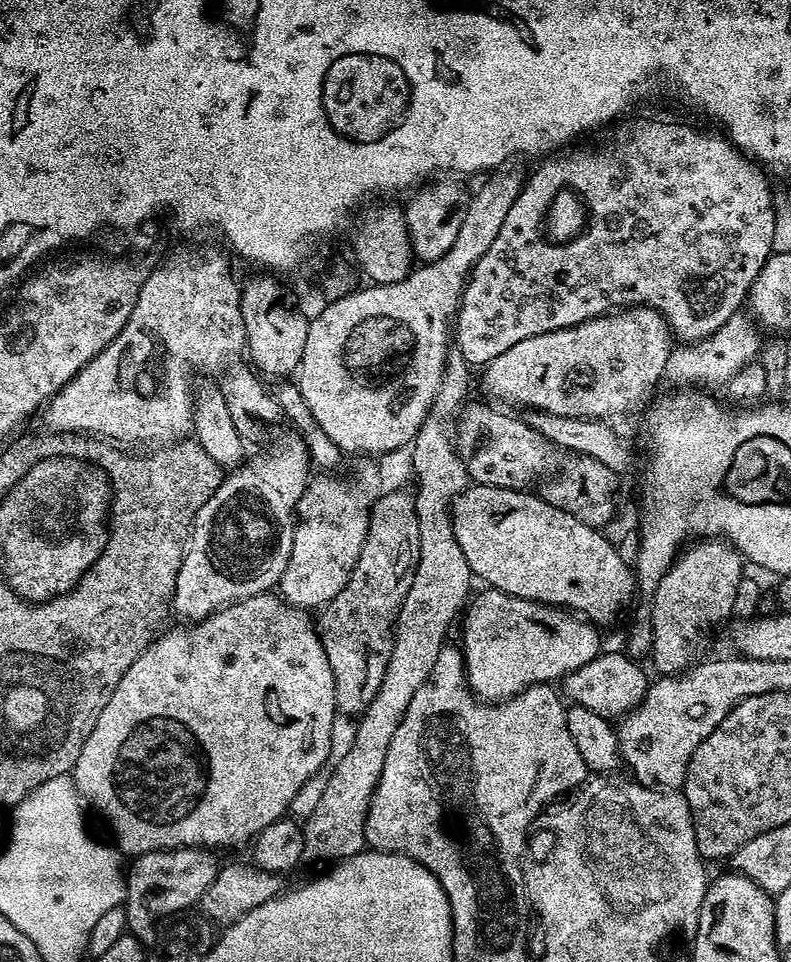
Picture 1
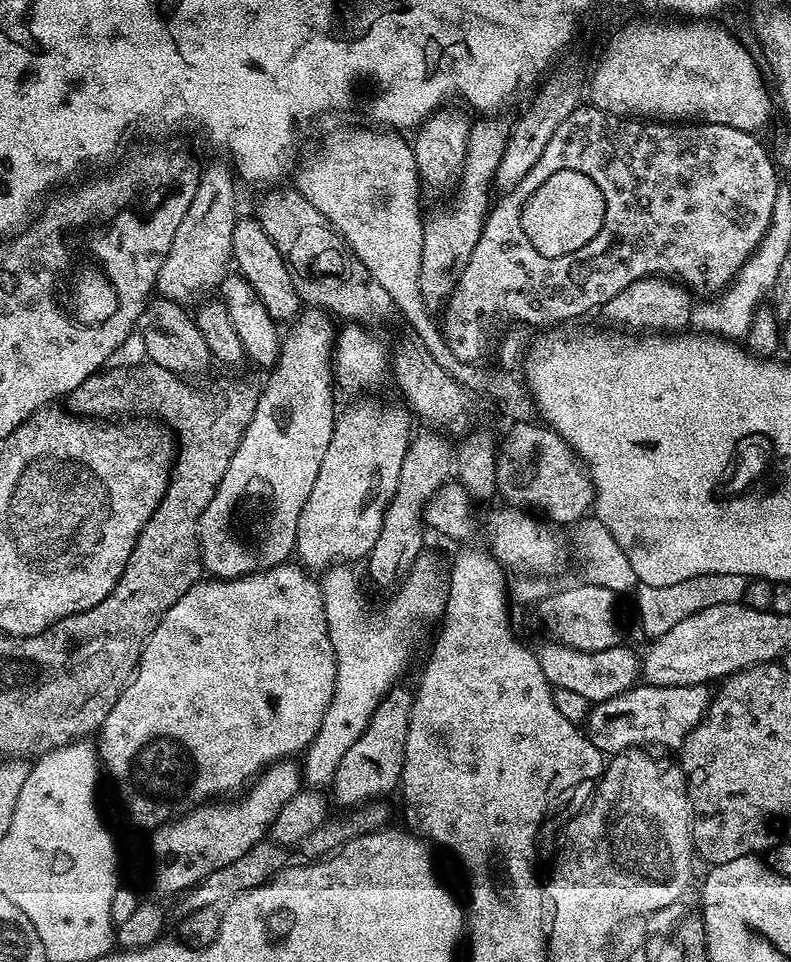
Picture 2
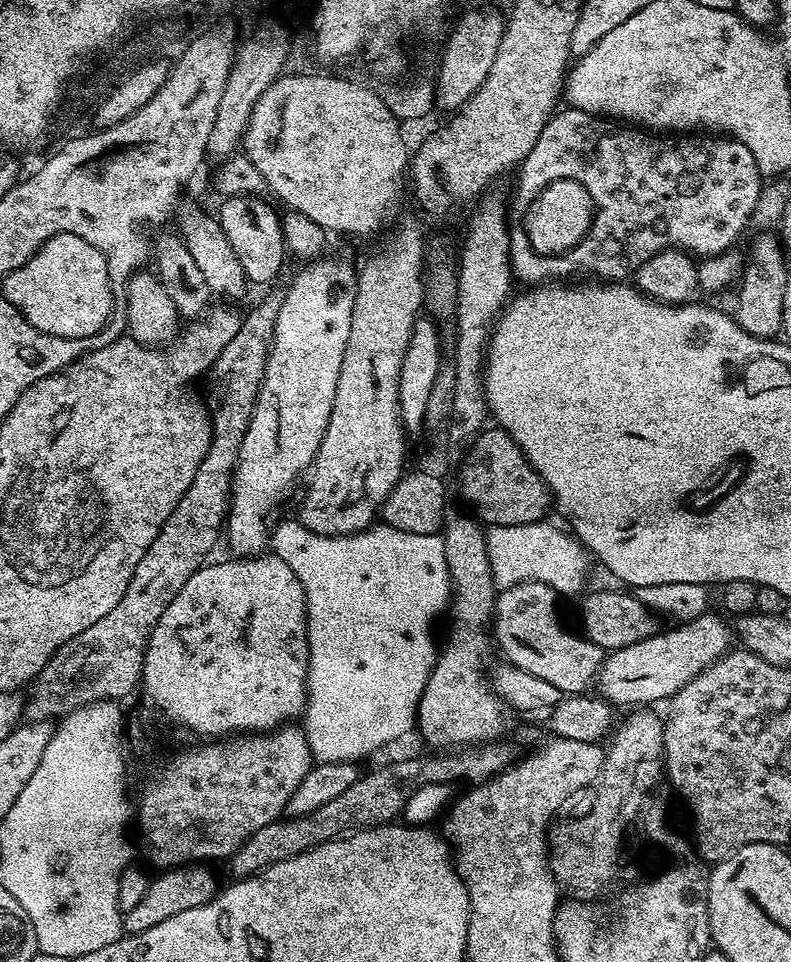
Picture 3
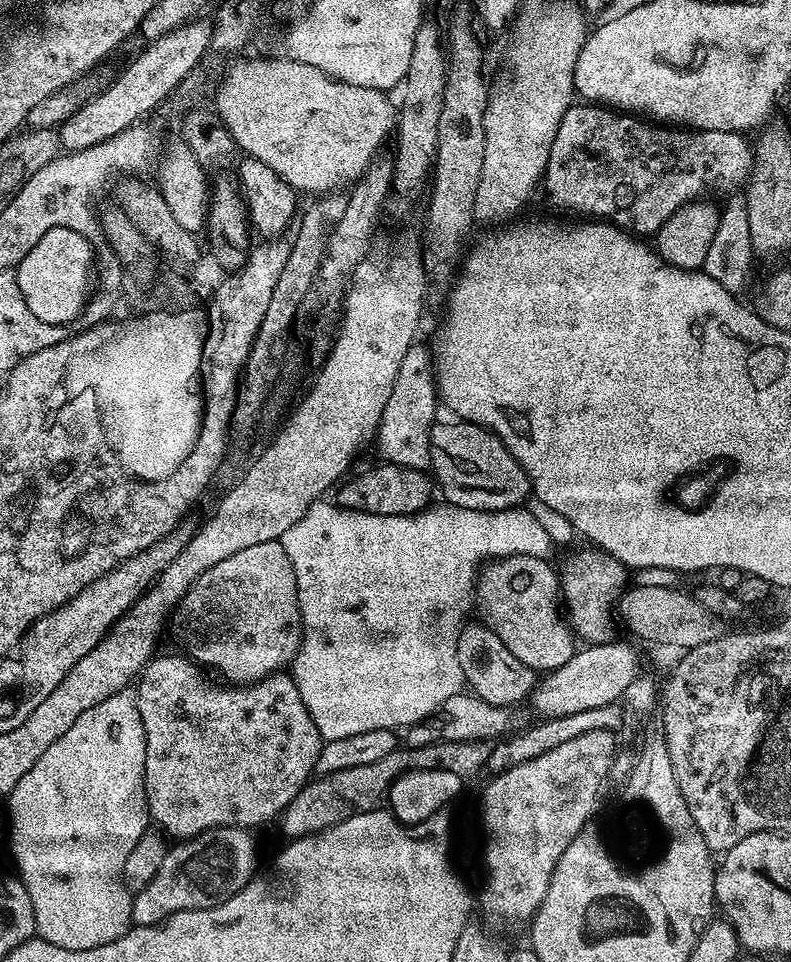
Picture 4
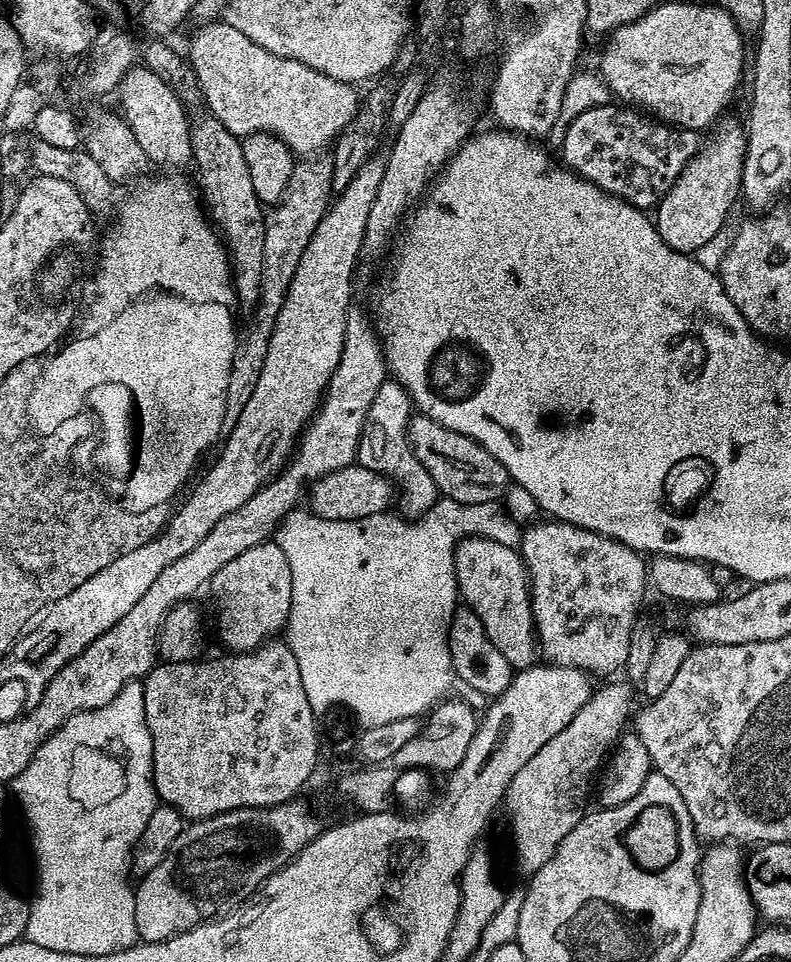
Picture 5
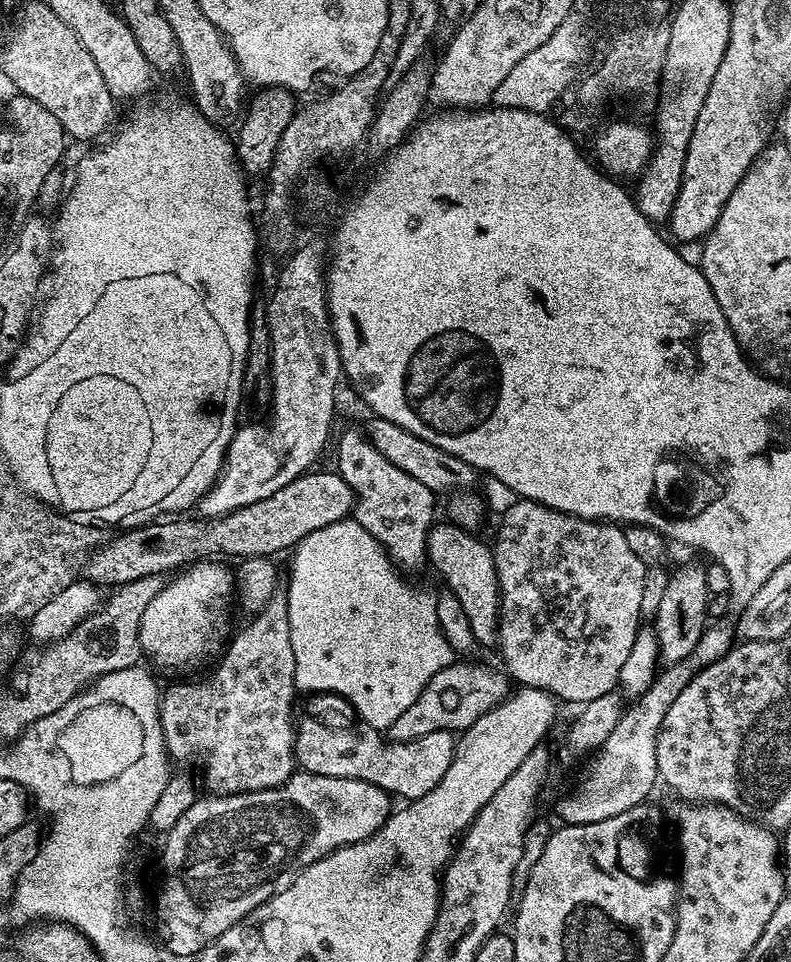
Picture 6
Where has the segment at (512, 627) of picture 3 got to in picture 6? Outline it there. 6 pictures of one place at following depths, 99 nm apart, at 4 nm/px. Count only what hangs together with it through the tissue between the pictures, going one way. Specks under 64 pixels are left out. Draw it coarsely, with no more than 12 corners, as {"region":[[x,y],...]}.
{"region":[[433,523],[426,560],[462,602],[475,643],[500,635],[492,548]]}

